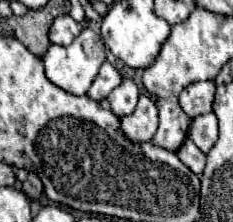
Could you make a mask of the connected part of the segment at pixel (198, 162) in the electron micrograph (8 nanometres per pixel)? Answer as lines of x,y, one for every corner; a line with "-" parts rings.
190,138
184,140
184,144
180,146
180,150
178,150
176,154
178,154
178,158
180,158
196,176
202,176
204,164
206,164
206,154
202,154

